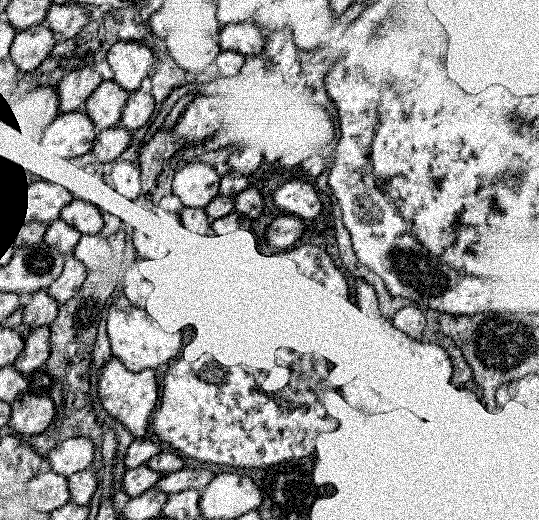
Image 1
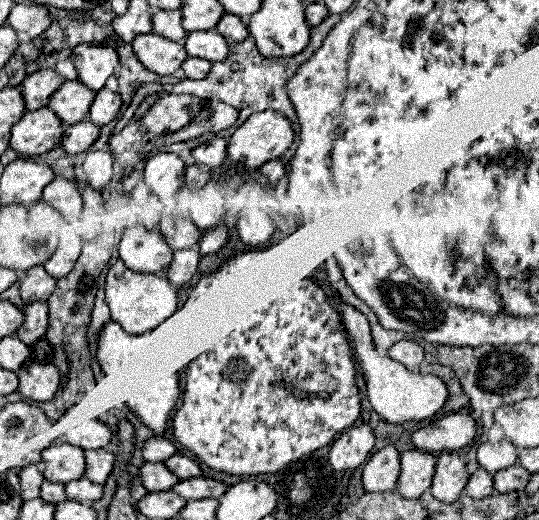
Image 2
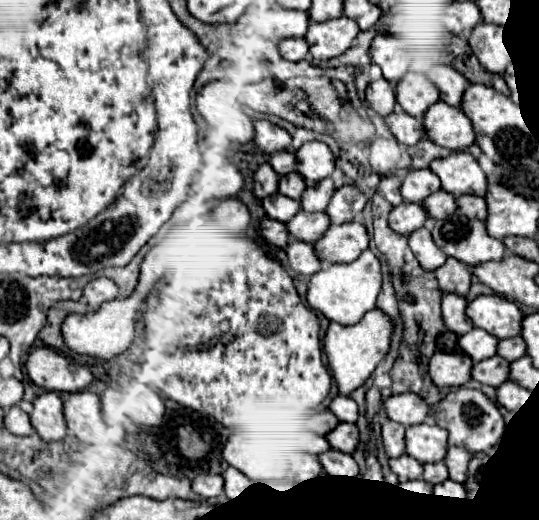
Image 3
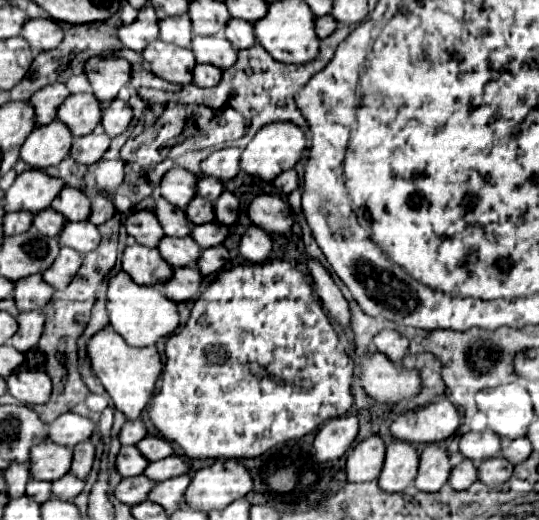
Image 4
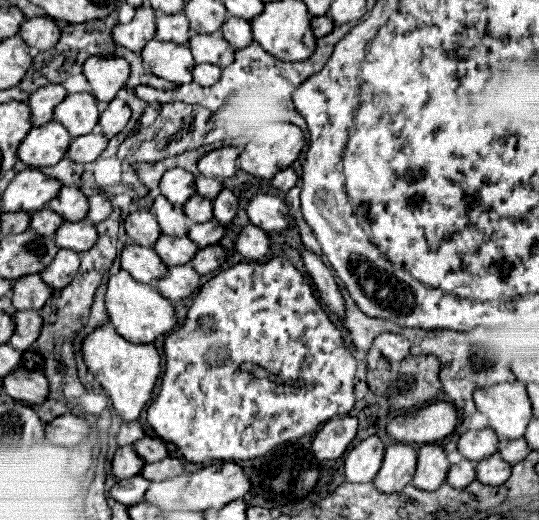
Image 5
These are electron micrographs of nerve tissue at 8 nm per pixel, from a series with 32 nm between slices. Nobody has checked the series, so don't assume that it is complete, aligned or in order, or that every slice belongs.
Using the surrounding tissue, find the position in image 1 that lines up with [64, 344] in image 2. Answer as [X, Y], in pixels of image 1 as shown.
[59, 375]

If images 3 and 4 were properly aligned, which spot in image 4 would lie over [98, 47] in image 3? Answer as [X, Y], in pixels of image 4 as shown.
[407, 97]

